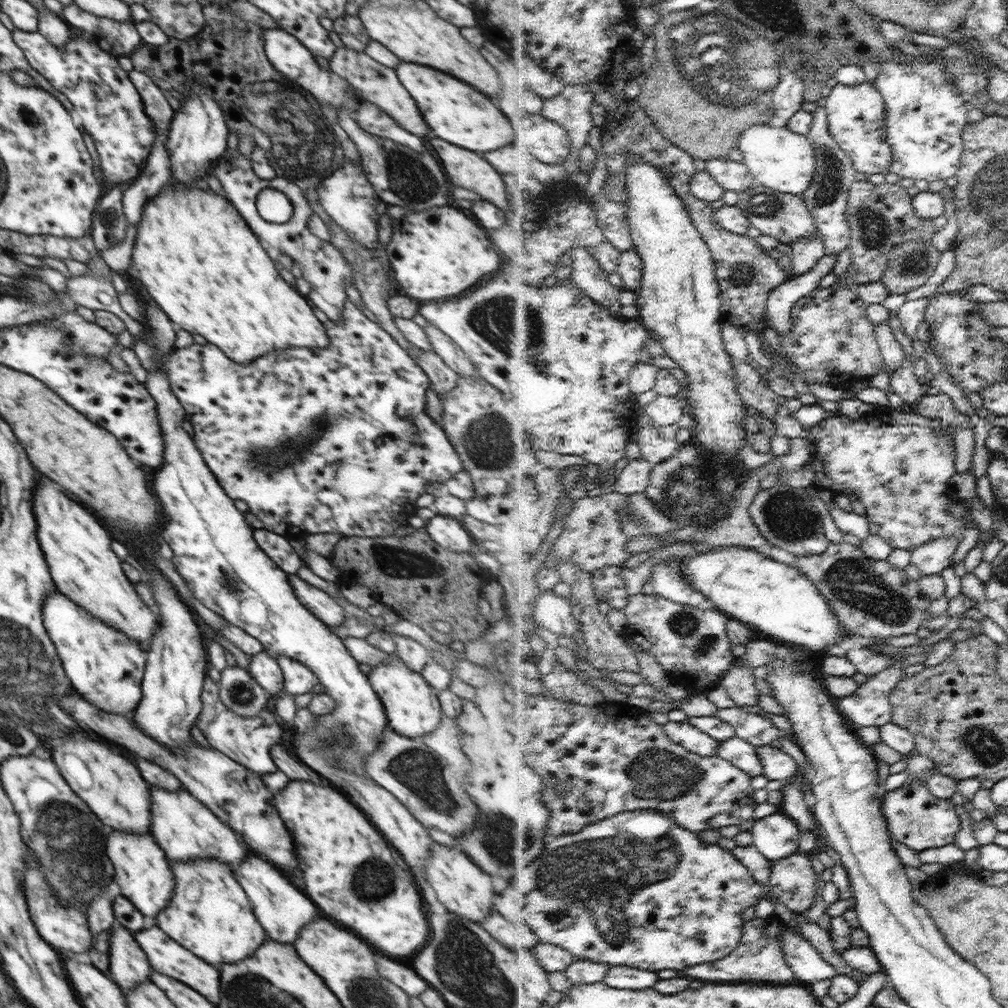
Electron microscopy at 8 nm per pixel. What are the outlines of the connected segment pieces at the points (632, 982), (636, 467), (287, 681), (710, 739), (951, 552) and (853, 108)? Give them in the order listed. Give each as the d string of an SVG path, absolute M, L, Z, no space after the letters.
M612 966L607 980L610 986L621 989L642 990L654 988L660 981L660 976L651 970L642 970L632 966Z
M647 458L631 460L618 476L613 489L628 495L647 491L651 485L653 467L654 464Z
M276 654L274 657L277 658L283 673L282 693L292 695L306 694L311 692L315 684L319 683L314 672L306 664L282 654Z
M672 722L664 725L670 738L685 746L688 750L706 756L718 756L721 749L721 741L711 734L700 730L694 723Z
M940 538L913 552L913 564L923 576L944 574L946 568L954 566L955 555L958 553L958 538Z
M864 82L856 88L840 84L827 92L827 110L830 131L834 139L854 159L859 172L866 175L889 173L893 170L894 147L889 140L888 104L882 92L872 82Z

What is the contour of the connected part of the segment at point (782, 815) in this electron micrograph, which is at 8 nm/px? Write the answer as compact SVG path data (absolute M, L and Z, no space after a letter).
M783 811L757 820L752 833L754 844L773 862L798 853L803 836L798 821Z

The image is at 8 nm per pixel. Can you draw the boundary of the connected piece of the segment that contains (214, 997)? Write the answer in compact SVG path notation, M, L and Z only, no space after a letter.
M157 926L150 929L144 929L134 932L135 940L142 947L142 950L148 954L148 960L151 968L159 973L171 976L180 982L184 982L196 992L205 996L214 1006L219 1005L220 998L220 970L216 966L210 966L202 962L198 956L190 954L190 950L182 948L178 942L172 940L163 930Z

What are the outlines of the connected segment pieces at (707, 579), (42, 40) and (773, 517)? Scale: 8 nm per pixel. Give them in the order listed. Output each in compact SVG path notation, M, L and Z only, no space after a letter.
M744 546L712 550L682 560L682 572L698 592L708 597L713 607L731 619L750 623L780 643L811 652L826 651L833 644L845 645L848 632L834 614L832 601L796 565L772 560L764 552Z
M14 29L12 34L14 42L22 49L26 62L45 80L48 80L48 83L60 92L71 103L72 108L82 116L84 132L94 140L105 180L120 183L135 180L141 173L142 164L144 165L150 156L151 148L156 140L156 128L154 128L154 122L148 118L142 98L138 90L134 88L134 84L130 82L128 72L120 68L118 59L84 37L69 38L58 48L38 31L26 32Z
M779 482L772 488L762 489L752 505L751 513L769 544L797 557L825 554L832 545L824 530L824 518L806 487L794 488Z

